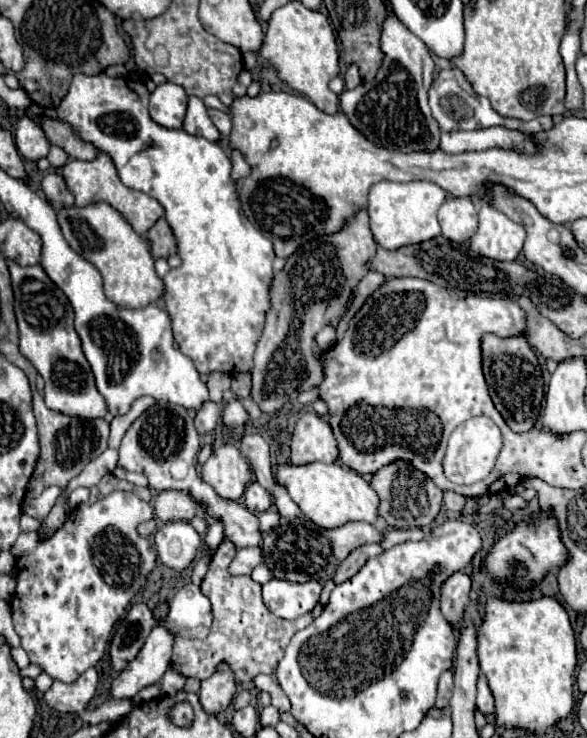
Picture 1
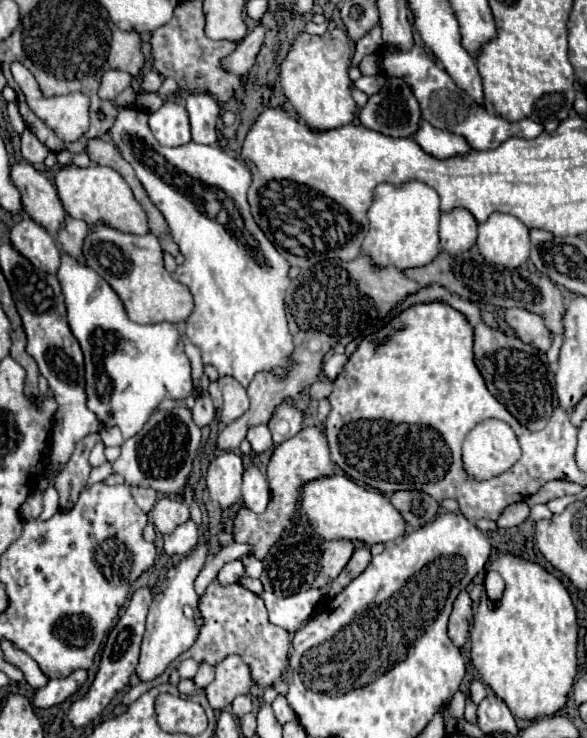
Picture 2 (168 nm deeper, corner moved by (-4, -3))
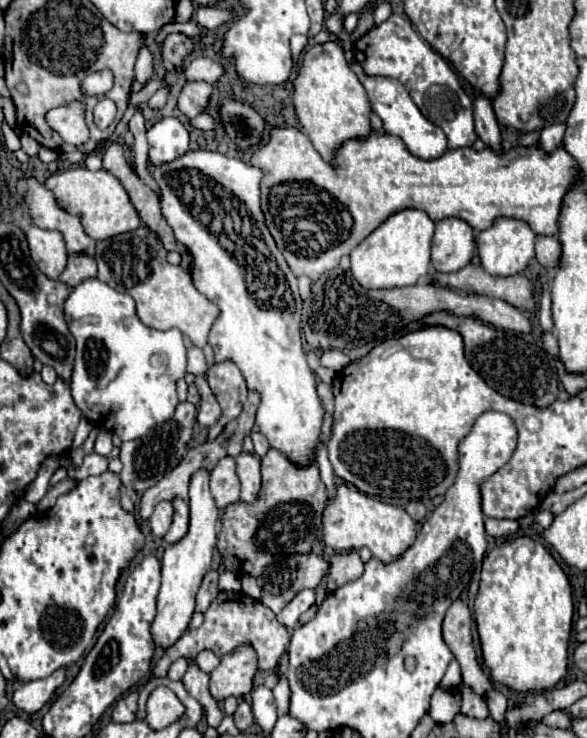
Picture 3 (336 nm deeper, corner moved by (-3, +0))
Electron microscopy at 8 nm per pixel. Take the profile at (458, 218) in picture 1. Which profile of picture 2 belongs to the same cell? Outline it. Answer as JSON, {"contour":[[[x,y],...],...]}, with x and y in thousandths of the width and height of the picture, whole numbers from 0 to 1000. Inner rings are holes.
{"contour":[[[772,282],[751,290],[748,304],[751,336],[765,344],[785,344],[799,339],[813,325],[813,298],[792,282]]]}

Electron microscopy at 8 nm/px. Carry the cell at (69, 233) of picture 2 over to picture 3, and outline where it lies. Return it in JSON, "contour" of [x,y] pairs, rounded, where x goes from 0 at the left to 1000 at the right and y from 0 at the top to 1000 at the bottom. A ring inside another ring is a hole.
{"contour":[[[119,346],[116,359],[109,370],[102,373],[102,381],[112,383],[116,389],[129,389],[147,378],[157,378],[167,373],[164,354],[153,346]]]}

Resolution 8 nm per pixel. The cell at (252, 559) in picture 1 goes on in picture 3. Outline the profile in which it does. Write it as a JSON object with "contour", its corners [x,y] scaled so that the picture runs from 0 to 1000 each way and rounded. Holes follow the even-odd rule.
{"contour":[[[358,774],[351,776],[341,798],[337,798],[337,806],[334,806],[334,828],[348,831],[354,825],[354,820],[368,812],[371,806],[371,776],[368,774]]]}

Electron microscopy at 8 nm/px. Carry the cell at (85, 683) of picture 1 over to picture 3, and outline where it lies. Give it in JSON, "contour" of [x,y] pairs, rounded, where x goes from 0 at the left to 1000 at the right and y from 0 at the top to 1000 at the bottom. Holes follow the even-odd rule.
{"contour":[[[99,907],[78,920],[61,920],[61,923],[48,923],[48,925],[31,928],[31,934],[20,942],[20,950],[31,961],[37,961],[44,966],[61,966],[75,958],[75,953],[82,953],[89,947],[92,936],[109,923],[112,923],[109,907]]]}

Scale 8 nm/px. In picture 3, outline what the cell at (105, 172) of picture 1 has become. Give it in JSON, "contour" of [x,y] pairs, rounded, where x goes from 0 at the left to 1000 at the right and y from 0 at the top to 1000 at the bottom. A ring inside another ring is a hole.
{"contour":[[[119,226],[112,232],[99,232],[85,237],[75,245],[75,253],[92,262],[92,270],[102,283],[109,283],[119,291],[136,294],[143,313],[164,327],[177,327],[194,318],[228,313],[239,308],[235,286],[221,275],[215,256],[191,234],[177,229],[153,232],[147,226]]]}

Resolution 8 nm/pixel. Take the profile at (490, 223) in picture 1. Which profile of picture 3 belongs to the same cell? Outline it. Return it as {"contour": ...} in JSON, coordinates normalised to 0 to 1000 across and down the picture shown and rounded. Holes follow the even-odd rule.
{"contour":[[[852,294],[842,299],[842,305],[821,316],[814,316],[814,348],[821,362],[845,375],[865,375],[889,370],[899,356],[910,351],[910,313],[893,302],[865,294]]]}

